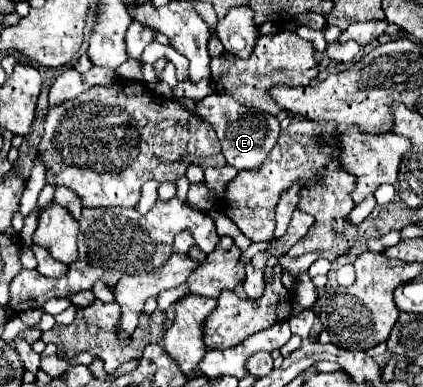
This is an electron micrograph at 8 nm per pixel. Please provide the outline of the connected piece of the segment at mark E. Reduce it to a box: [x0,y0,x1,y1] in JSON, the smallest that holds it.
[195,94,279,170]

